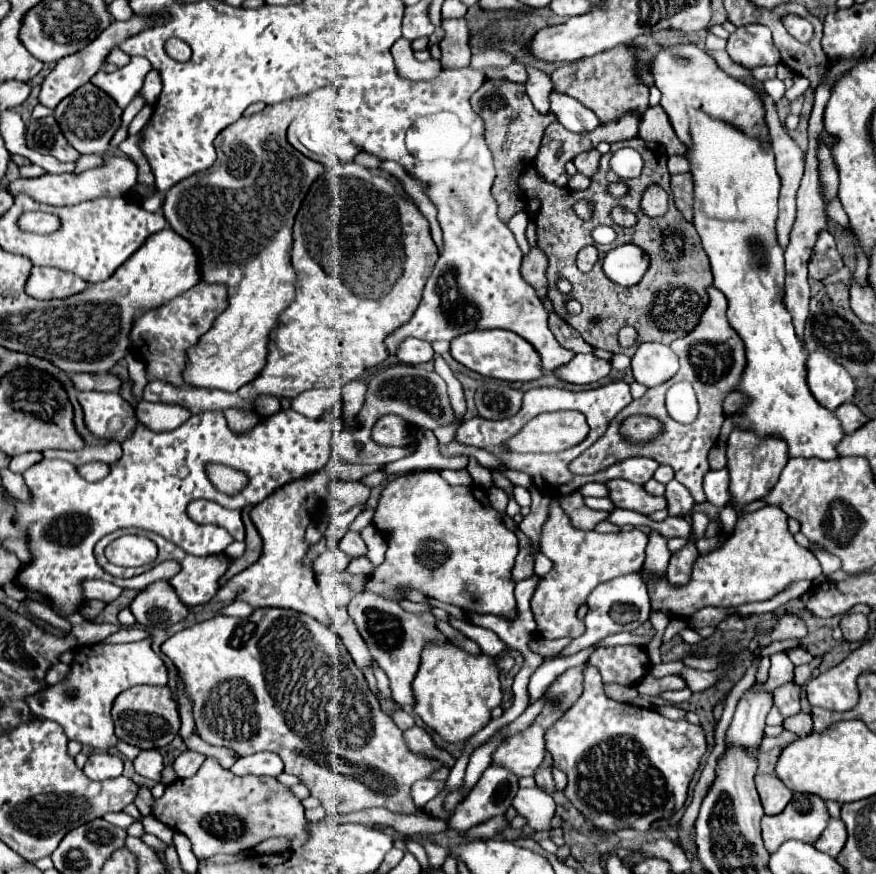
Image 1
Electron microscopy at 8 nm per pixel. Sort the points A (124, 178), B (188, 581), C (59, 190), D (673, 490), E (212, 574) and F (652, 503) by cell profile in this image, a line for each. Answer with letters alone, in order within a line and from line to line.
A C
B E
D
F

